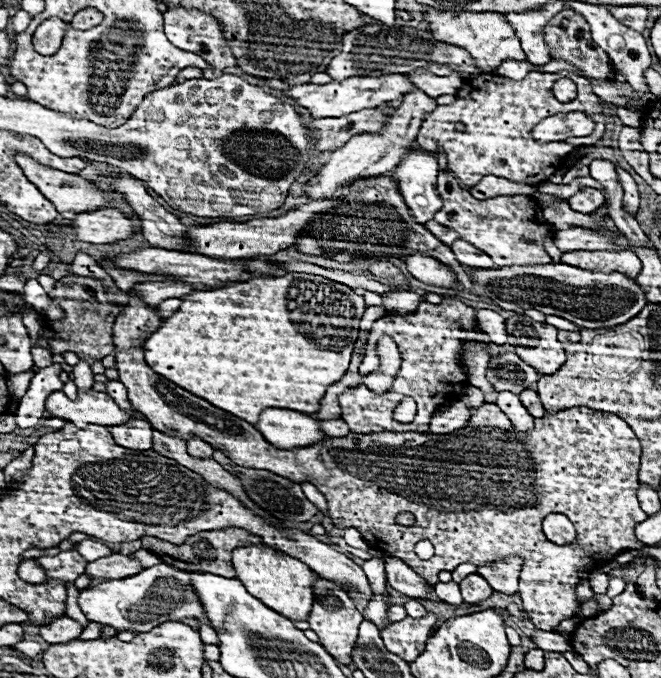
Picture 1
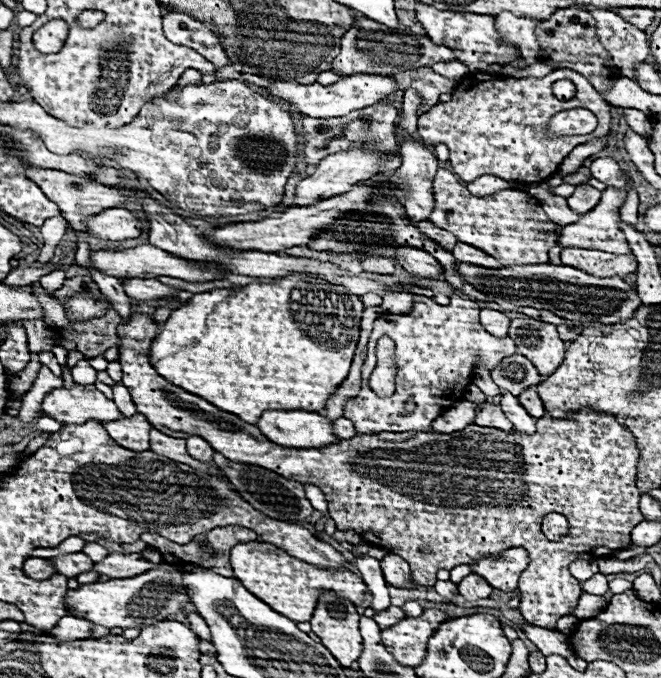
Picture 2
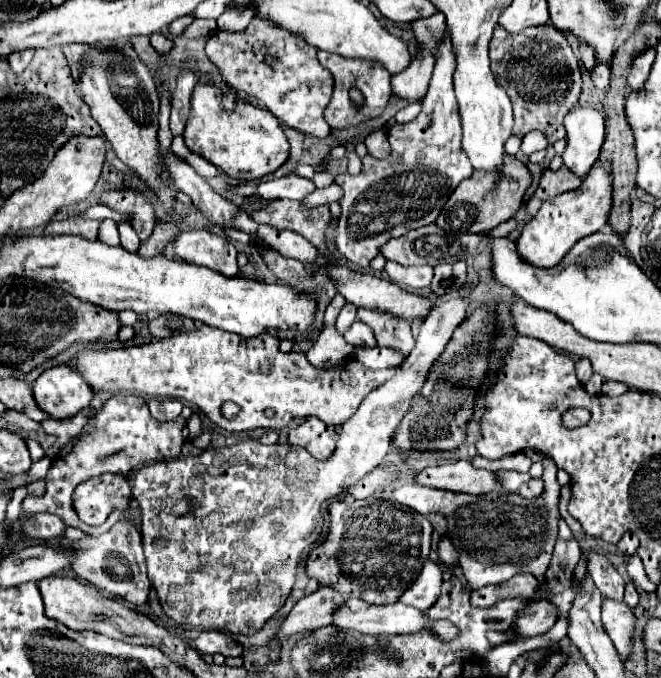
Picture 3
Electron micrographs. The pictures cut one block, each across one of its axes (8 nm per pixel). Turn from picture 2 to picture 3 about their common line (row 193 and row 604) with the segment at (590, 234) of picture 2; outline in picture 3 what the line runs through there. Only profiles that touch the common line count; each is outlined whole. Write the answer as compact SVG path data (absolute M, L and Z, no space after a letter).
M602 602L602 624L614 642L618 654L626 660L632 654L632 636L636 628L636 614L624 602Z

